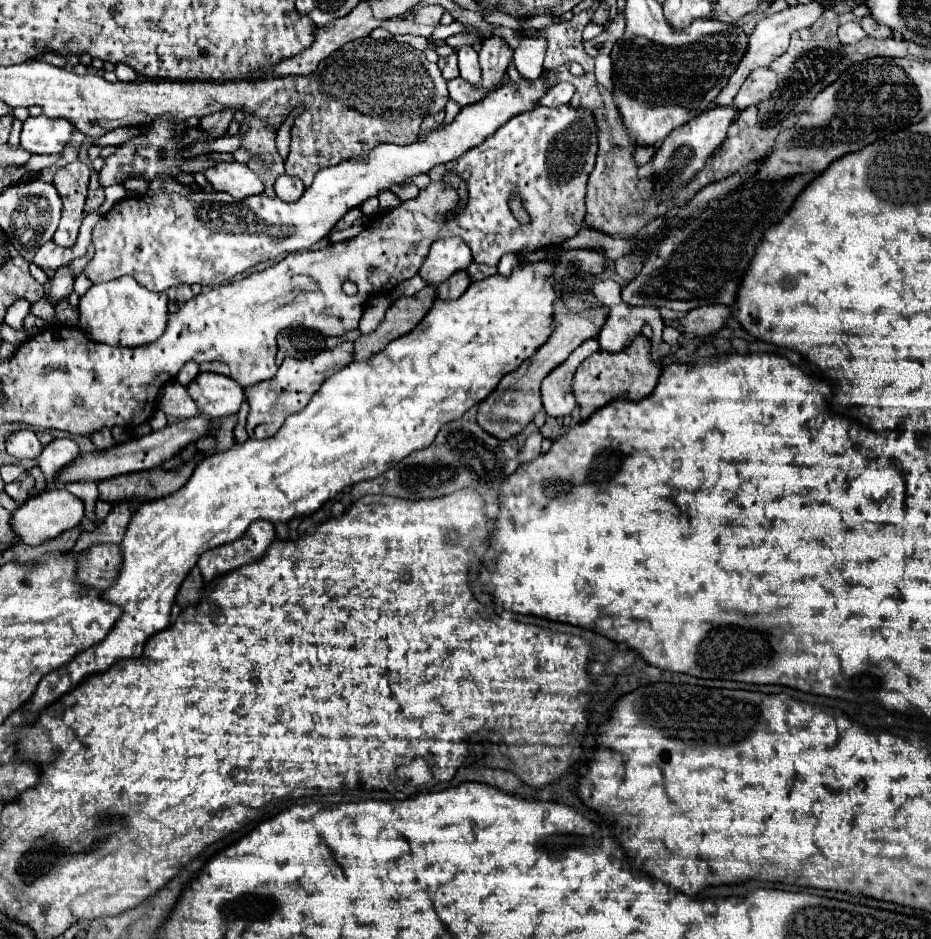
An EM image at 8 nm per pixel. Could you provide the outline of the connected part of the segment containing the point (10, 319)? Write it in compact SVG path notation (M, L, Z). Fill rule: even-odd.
M25 299L15 301L15 303L7 309L5 323L7 323L9 327L13 327L15 331L21 331L21 329L23 329L23 319L25 319L25 315L29 313L29 307L31 307L31 303L27 303Z

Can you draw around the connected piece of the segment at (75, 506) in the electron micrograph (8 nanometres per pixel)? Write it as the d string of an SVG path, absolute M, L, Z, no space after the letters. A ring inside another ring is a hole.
M47 489L39 495L33 495L29 497L15 513L13 513L13 527L15 527L15 533L19 535L19 539L27 545L39 545L39 543L45 543L49 539L55 539L59 537L61 533L69 531L69 529L75 529L81 525L81 519L83 519L83 513L85 513L85 503L71 495L67 489Z

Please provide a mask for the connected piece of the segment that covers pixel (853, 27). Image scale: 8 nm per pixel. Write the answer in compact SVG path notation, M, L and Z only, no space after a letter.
M845 23L839 27L839 41L841 43L859 43L865 37L865 31L859 23Z

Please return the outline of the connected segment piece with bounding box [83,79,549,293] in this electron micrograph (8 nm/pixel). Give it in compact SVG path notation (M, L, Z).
M541 79L505 83L483 101L463 107L451 125L429 133L413 145L377 145L367 159L349 159L321 169L311 187L293 203L267 195L239 201L221 191L195 191L191 195L157 193L123 199L93 227L95 255L83 273L93 285L131 275L139 285L155 293L181 283L223 285L259 263L273 261L285 253L311 249L329 235L333 225L349 209L359 207L381 189L399 185L405 177L427 173L431 167L453 161L471 147L477 147L513 115L533 109L547 89L549 85Z

